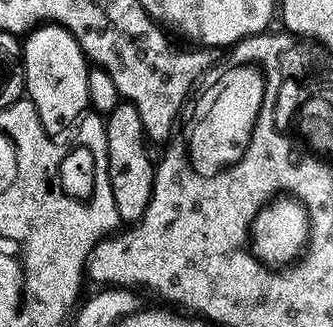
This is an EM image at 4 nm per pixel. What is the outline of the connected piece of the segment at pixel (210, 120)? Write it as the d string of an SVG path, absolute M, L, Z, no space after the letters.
M251 64L229 68L211 88L196 109L196 122L188 137L190 164L202 174L220 173L237 165L246 155L262 107L264 74Z

